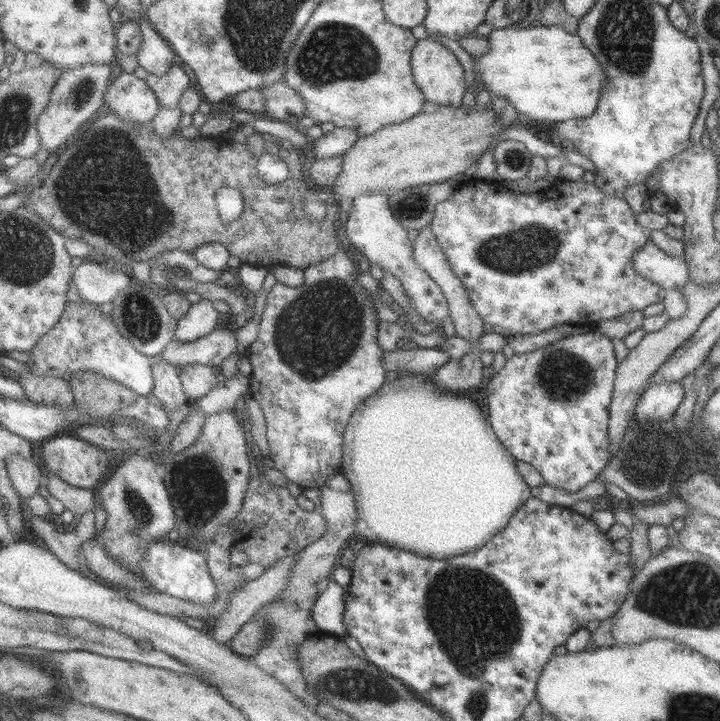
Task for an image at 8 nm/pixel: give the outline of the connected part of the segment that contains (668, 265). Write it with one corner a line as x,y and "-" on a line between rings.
647,239
630,258
633,270
664,291
681,290
688,282
688,270
684,257
669,256

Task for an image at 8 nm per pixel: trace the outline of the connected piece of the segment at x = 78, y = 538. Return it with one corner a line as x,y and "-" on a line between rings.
95,507
88,510
82,518
82,522
76,529
67,533
64,532
60,524
56,521
49,522
43,516
30,514
33,534
72,570
79,571
83,575
88,575
91,571
81,564
77,558
77,551
87,540
97,538
97,528
95,528

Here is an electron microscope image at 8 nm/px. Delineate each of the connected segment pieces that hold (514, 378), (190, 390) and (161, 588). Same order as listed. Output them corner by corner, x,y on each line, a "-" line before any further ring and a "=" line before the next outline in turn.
601,332
564,336
537,350
514,354
488,379
488,417
493,432
509,454
531,464
545,484
577,492
594,480
611,456
607,440
608,408
617,364
611,339
=
187,363
181,368
180,377
189,401
207,396
220,383
215,368
205,363
=
179,538
172,543
157,542
145,550
141,576
152,583
156,591
175,596
199,606
209,606
217,600
217,587
214,573
210,571
208,554
205,549
195,549
183,544

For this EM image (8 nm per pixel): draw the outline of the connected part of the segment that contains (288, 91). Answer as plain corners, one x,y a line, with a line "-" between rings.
275,82
265,86
263,90
267,106
262,116
275,118
300,127
298,121
307,118
307,102
297,93
297,90
287,84

